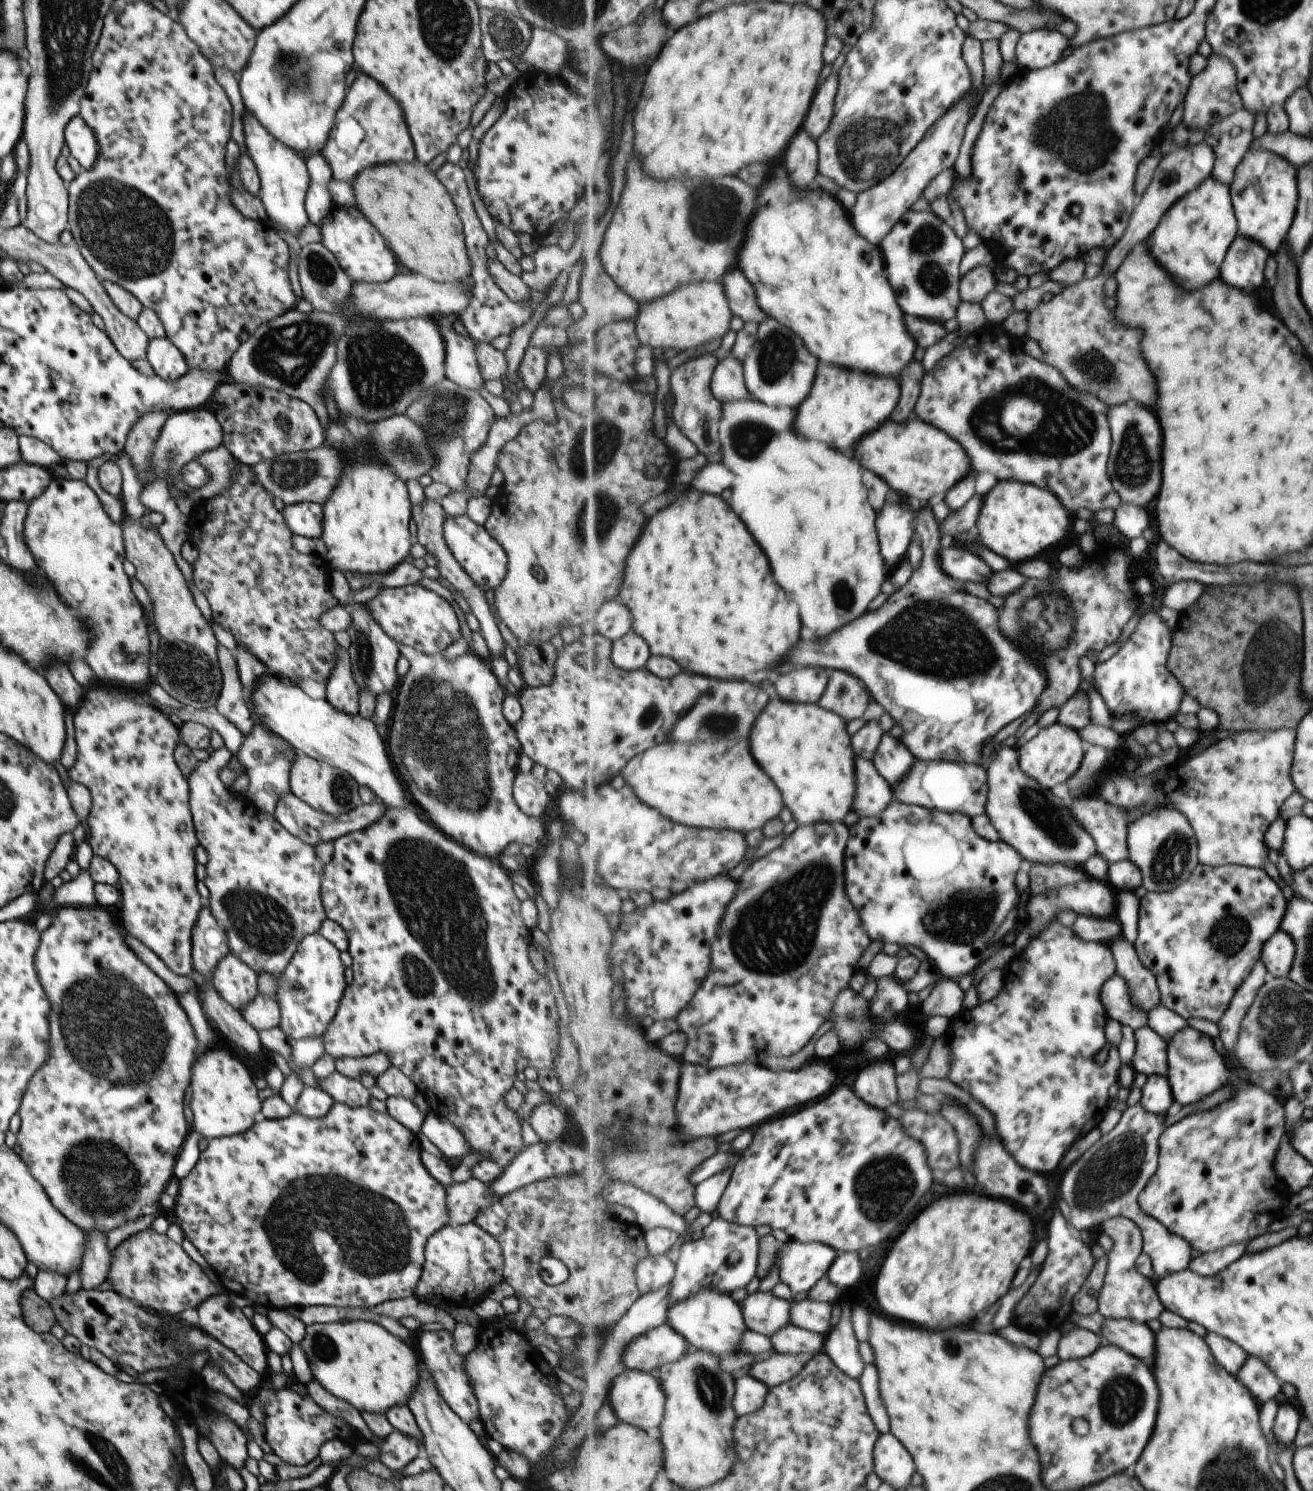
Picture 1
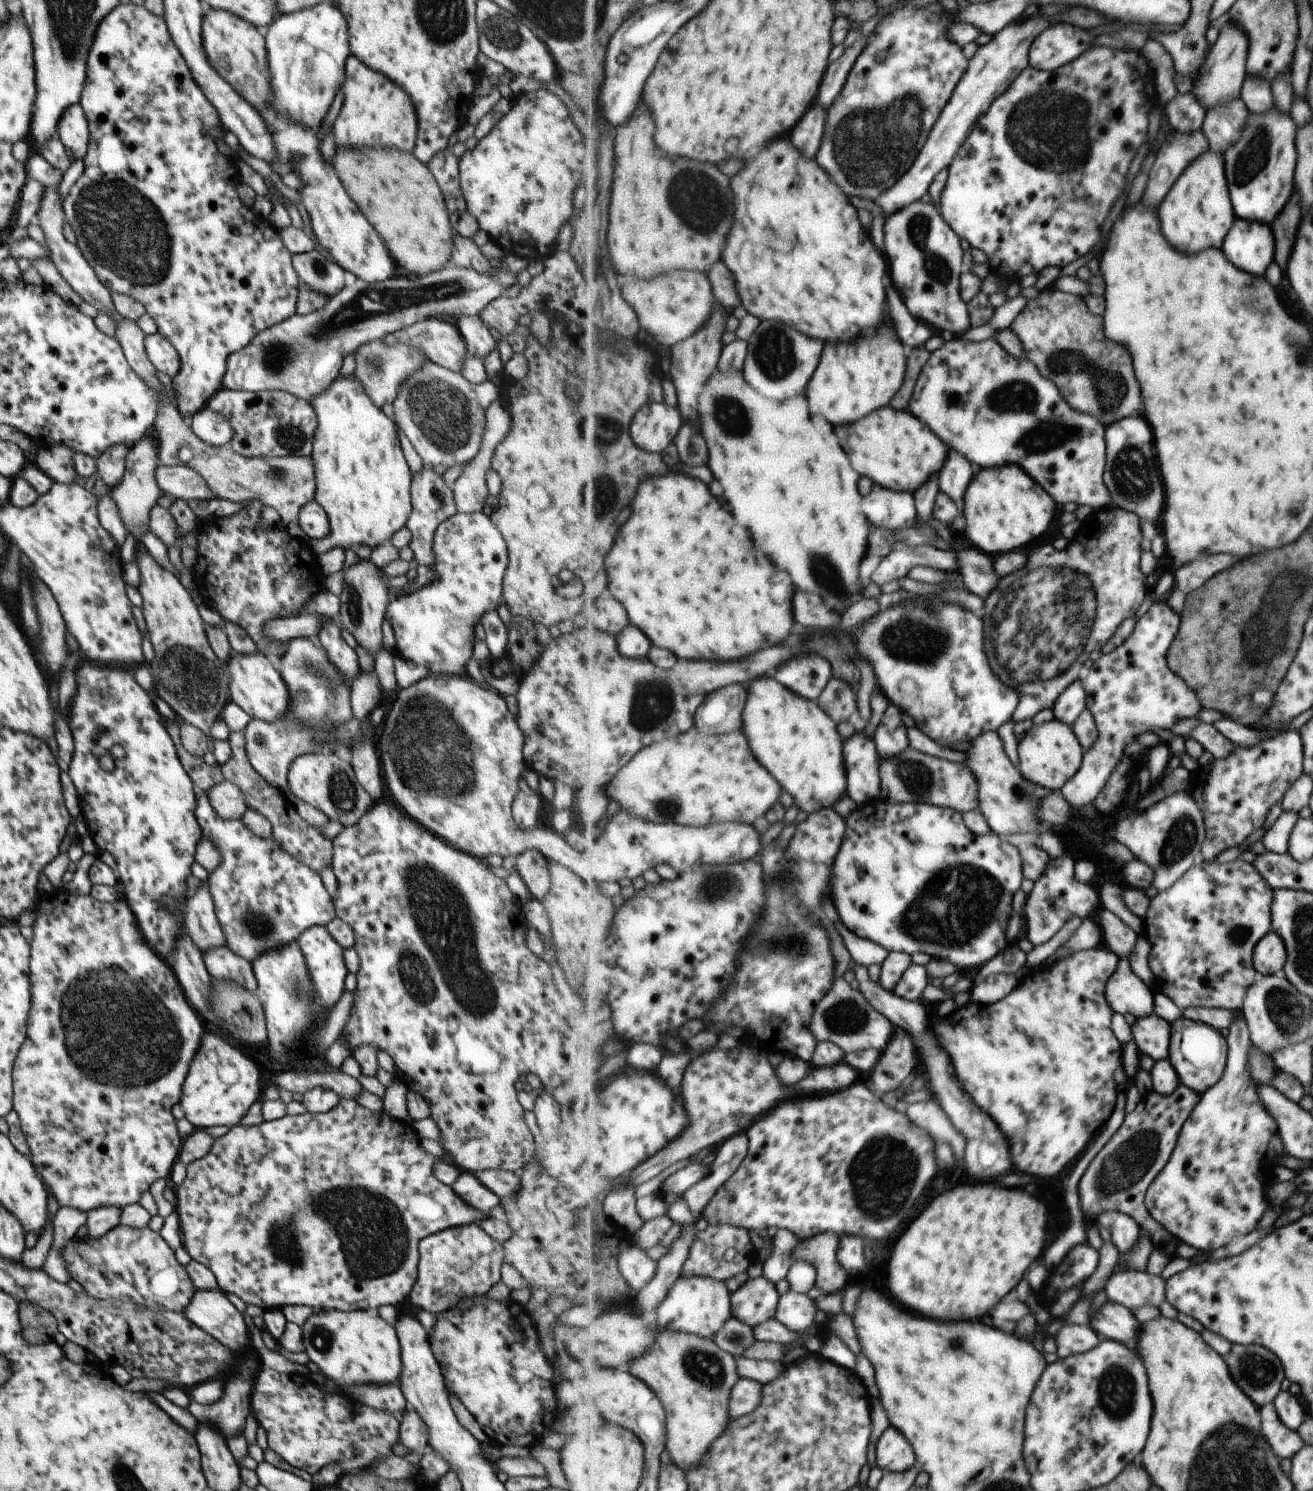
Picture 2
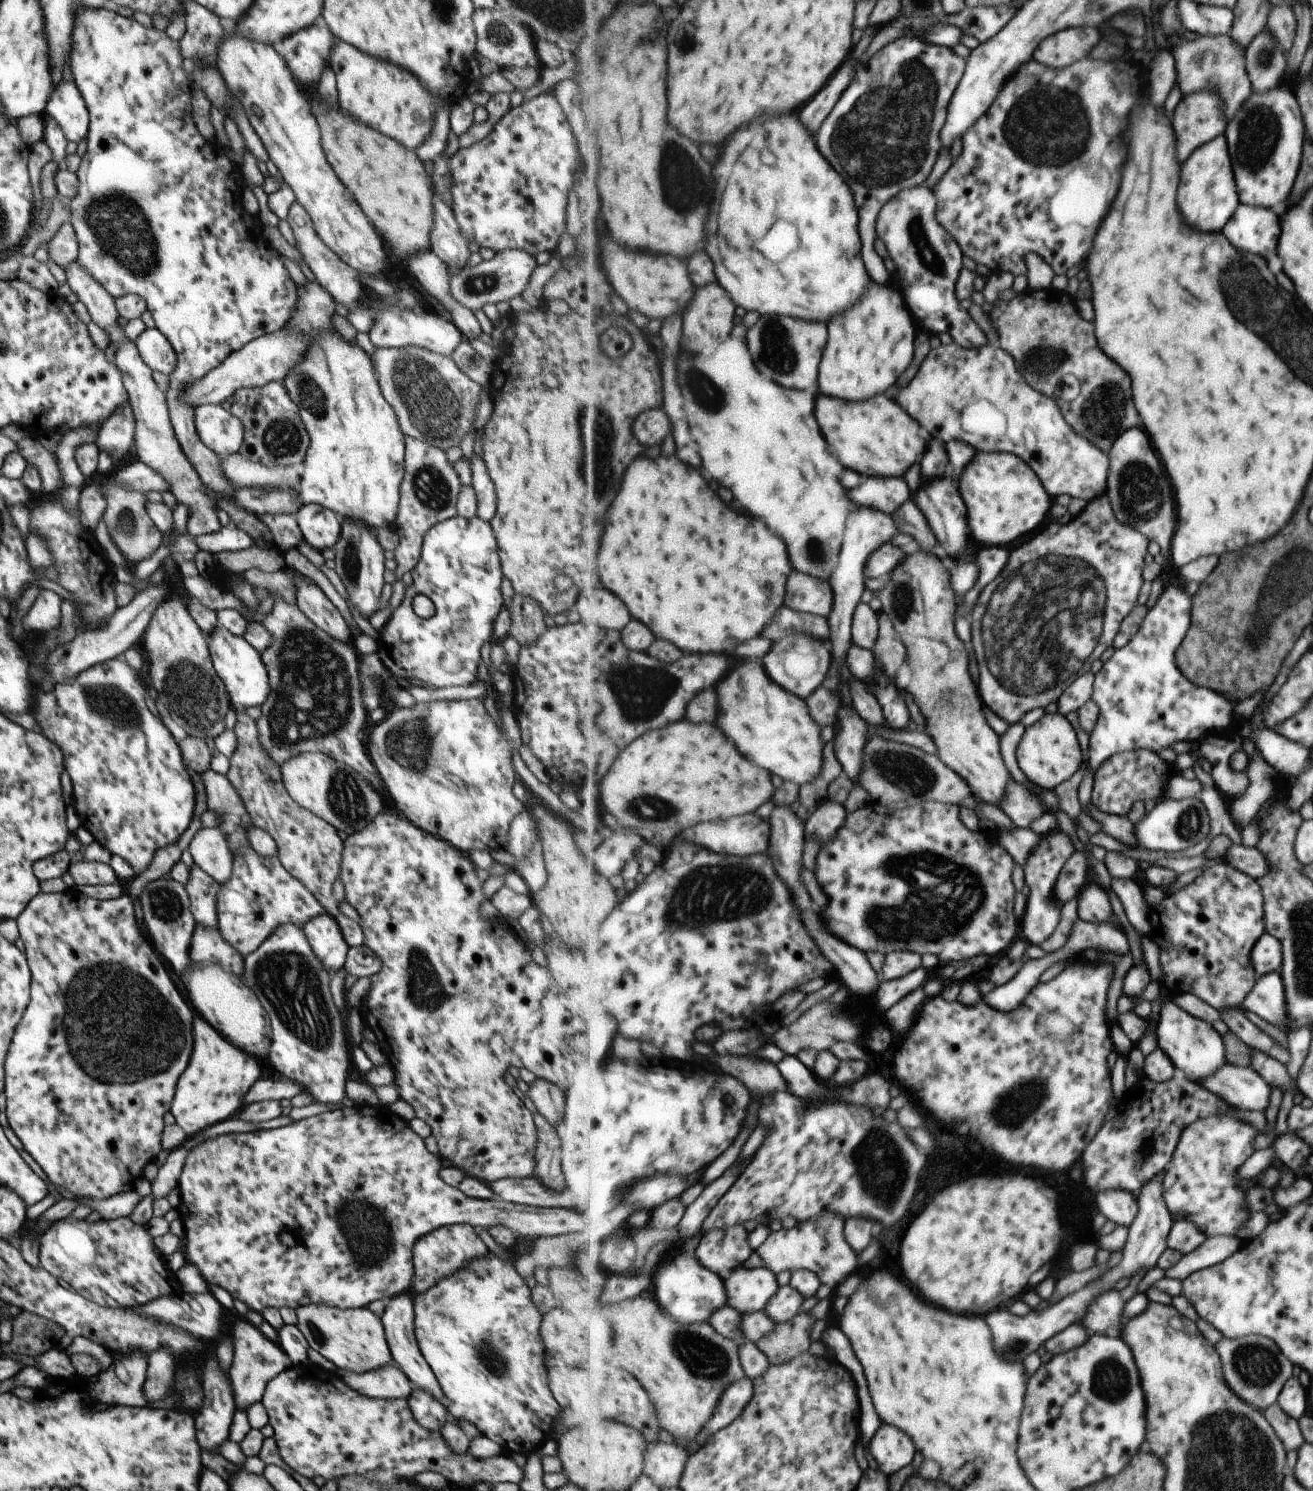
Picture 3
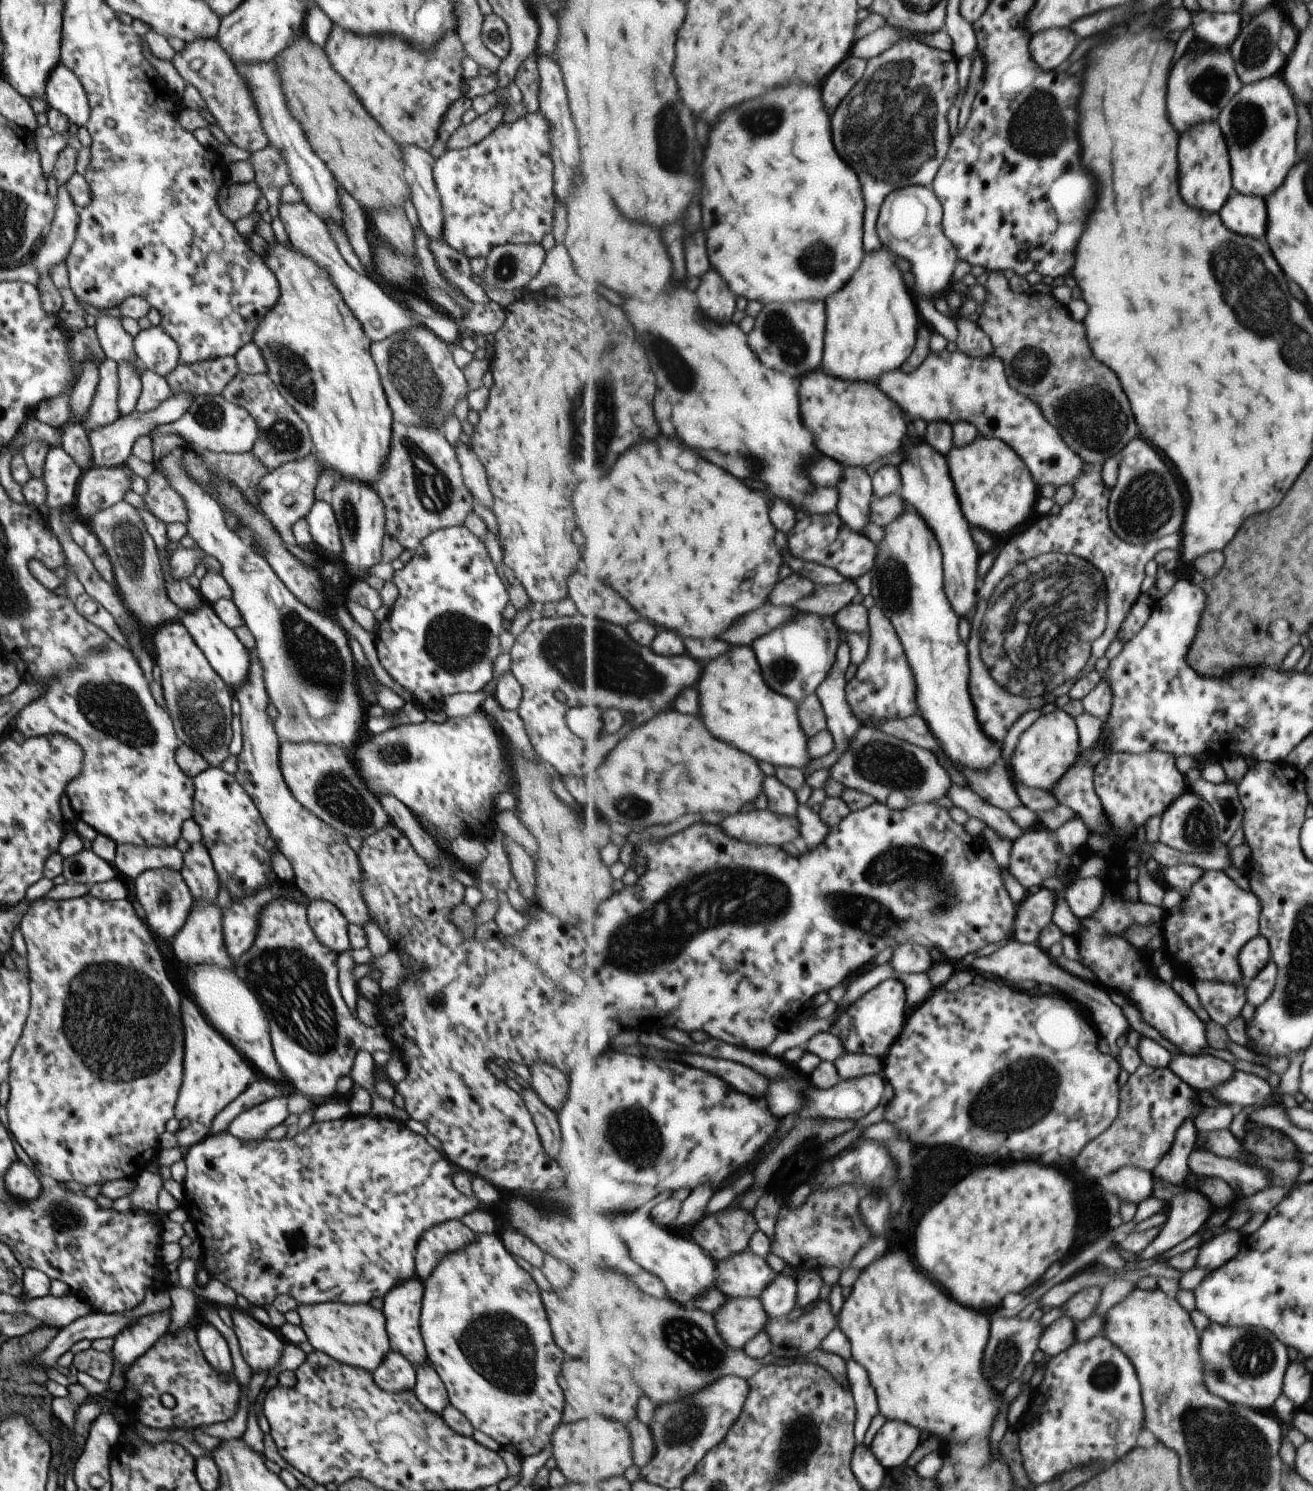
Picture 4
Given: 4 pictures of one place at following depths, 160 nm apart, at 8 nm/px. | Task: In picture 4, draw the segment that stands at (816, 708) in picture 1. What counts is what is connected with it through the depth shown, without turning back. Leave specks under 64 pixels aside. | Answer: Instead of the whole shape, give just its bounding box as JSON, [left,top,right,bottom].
[701,646,812,769]

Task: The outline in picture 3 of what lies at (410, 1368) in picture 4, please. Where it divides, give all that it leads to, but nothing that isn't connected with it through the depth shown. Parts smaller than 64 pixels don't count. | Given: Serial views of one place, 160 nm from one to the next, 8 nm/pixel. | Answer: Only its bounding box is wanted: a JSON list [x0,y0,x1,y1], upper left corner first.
[338,1362,413,1399]

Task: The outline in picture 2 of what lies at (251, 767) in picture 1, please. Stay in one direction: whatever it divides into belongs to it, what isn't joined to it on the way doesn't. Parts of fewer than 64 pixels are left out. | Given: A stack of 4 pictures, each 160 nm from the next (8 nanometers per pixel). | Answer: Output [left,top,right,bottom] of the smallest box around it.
[242,636,352,829]

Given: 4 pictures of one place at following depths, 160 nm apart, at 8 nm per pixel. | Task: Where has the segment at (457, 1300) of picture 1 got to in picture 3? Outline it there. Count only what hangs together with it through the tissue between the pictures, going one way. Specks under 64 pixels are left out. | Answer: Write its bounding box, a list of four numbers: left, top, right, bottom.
[410,1224,490,1294]

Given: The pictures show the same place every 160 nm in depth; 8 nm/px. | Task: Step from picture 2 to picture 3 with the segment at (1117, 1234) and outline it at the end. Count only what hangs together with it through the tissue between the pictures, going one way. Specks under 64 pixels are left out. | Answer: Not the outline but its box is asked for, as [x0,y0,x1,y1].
[1097,1189,1140,1227]

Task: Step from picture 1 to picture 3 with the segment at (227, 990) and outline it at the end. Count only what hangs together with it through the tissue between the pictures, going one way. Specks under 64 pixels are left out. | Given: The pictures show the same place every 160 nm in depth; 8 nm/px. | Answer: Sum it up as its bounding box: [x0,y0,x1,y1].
[189,924,243,976]

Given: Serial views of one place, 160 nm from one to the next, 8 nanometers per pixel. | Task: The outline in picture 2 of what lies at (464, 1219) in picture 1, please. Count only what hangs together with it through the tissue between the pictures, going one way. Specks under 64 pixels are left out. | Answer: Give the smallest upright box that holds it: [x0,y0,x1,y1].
[450,1172,501,1214]

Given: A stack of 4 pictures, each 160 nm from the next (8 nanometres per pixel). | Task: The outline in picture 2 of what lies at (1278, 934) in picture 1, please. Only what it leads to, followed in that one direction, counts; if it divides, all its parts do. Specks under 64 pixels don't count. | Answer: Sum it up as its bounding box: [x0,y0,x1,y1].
[1252,931,1287,976]

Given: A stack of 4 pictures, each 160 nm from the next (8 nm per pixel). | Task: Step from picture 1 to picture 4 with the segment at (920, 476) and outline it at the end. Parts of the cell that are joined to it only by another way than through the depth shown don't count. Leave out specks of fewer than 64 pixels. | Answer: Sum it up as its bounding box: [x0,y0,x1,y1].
[801,368,909,466]

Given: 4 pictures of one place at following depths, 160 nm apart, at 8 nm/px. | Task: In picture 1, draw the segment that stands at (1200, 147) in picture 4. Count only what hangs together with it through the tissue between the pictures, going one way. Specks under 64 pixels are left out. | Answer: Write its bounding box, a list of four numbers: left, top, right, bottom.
[1153,176,1240,290]

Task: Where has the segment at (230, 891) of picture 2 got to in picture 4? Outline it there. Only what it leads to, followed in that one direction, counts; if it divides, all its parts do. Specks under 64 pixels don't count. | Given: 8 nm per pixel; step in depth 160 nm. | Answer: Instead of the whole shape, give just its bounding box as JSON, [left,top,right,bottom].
[221,881,309,960]

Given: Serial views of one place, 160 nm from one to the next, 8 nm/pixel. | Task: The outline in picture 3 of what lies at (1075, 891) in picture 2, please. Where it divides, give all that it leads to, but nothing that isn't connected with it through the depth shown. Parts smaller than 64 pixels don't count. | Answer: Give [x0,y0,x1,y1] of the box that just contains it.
[1020,829,1075,944]

